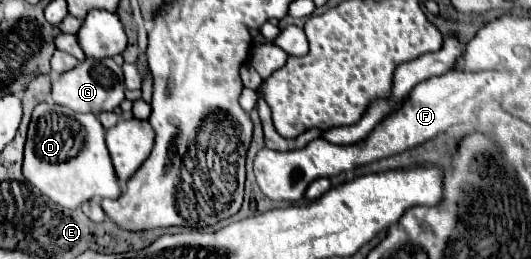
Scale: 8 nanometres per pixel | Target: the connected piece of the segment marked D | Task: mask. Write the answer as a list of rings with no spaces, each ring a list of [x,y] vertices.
[[[38,103],[28,127],[22,165],[24,177],[48,199],[66,209],[76,209],[92,197],[120,197],[122,185],[114,173],[104,133],[106,131],[94,113],[74,113],[72,109],[54,103]]]

